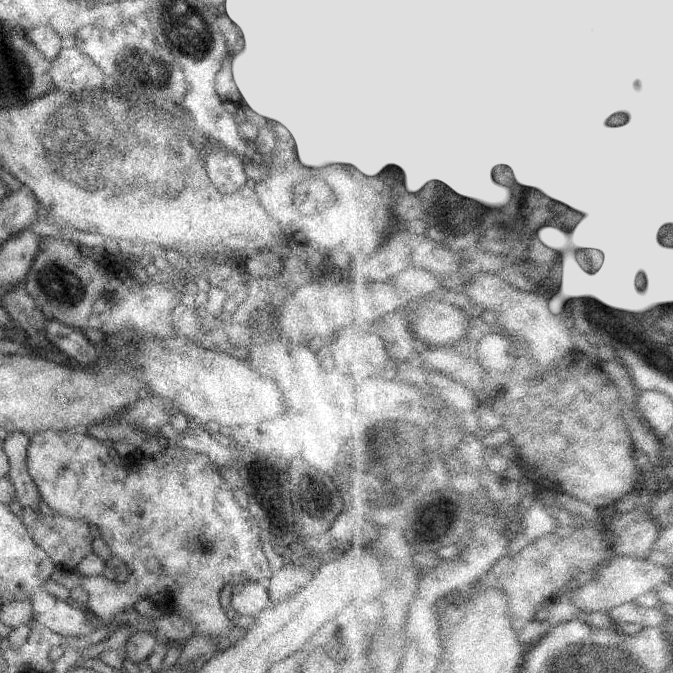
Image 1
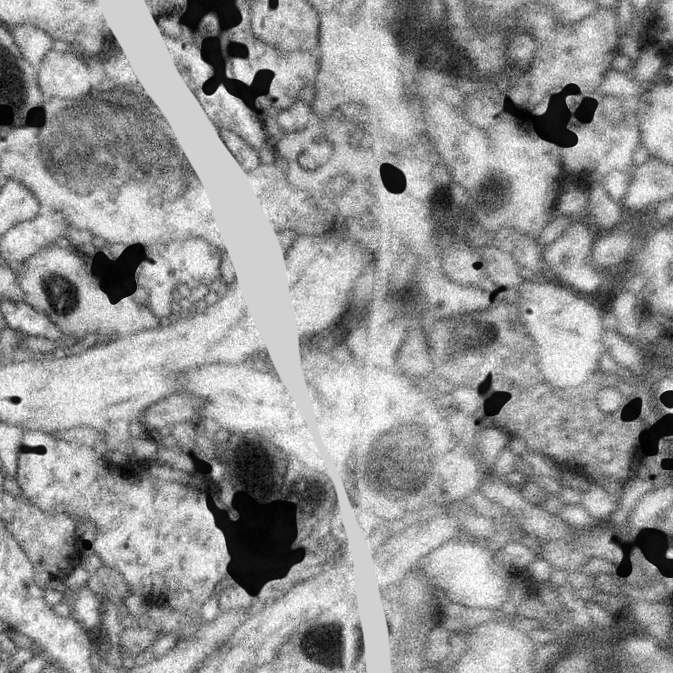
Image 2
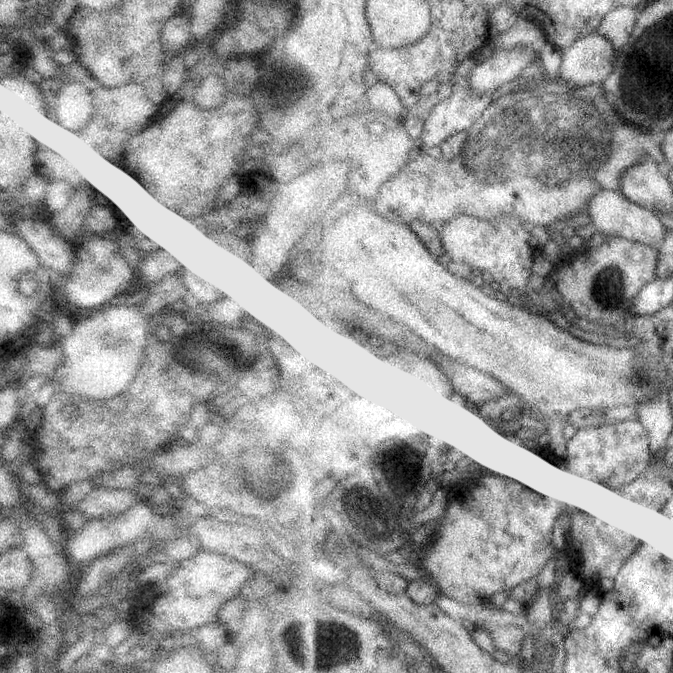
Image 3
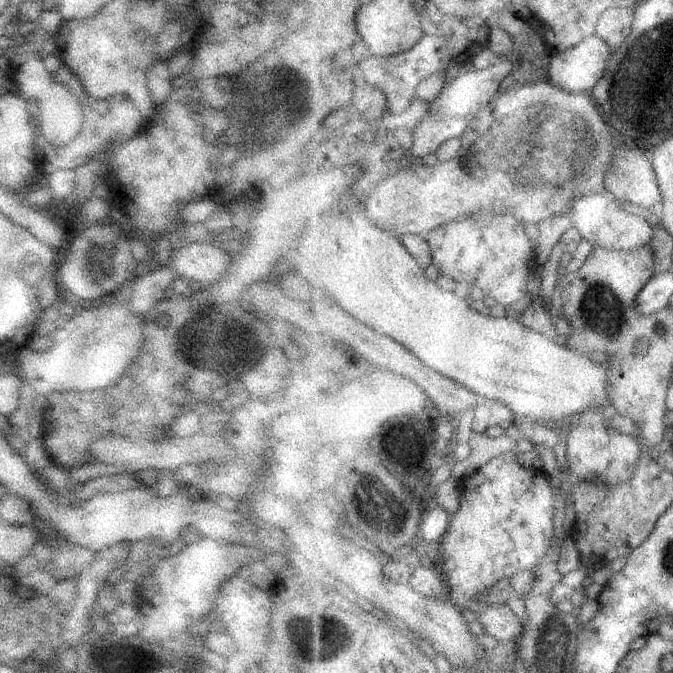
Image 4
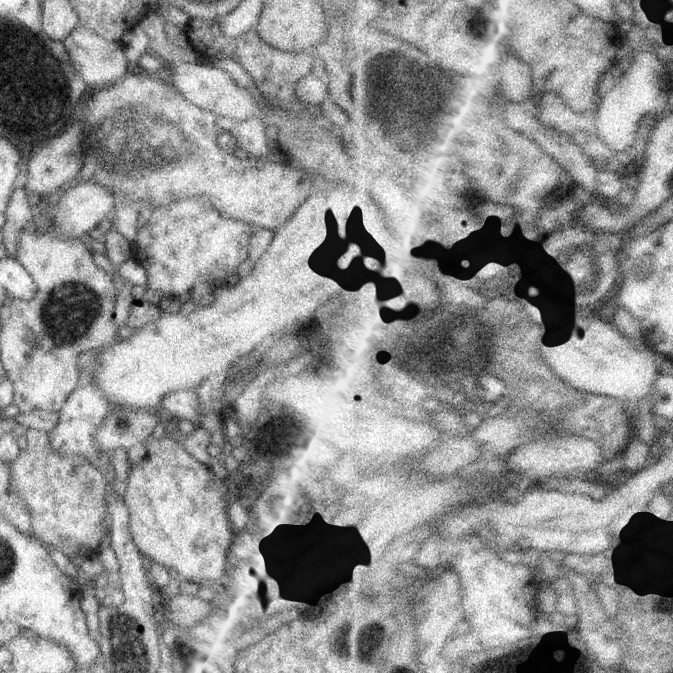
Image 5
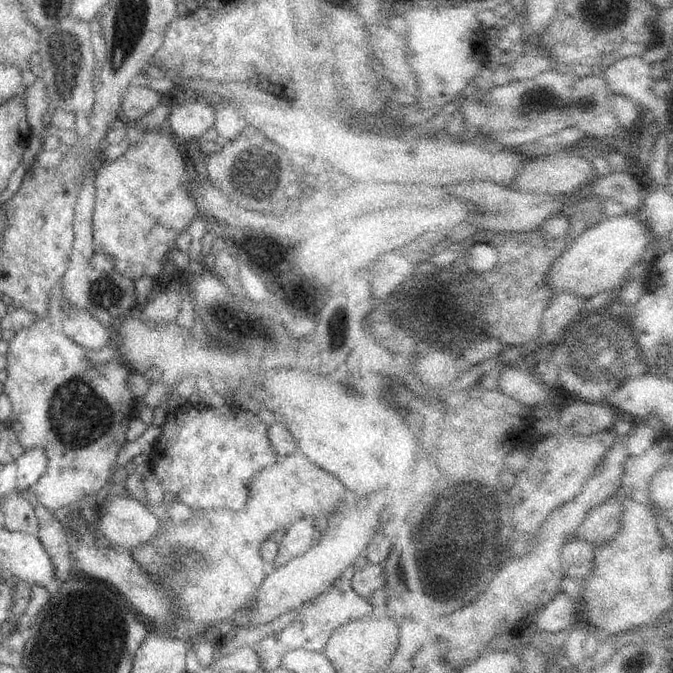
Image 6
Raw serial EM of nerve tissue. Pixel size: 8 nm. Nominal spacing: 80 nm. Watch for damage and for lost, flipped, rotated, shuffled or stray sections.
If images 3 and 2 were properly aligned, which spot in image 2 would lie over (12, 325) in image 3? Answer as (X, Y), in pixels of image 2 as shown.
(668, 311)

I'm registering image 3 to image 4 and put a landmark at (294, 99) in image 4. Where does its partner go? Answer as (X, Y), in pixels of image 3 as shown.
(304, 84)

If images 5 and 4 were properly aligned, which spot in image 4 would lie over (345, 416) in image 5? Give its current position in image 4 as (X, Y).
(323, 412)

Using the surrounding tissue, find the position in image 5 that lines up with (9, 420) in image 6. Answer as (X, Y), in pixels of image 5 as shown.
(0, 321)

